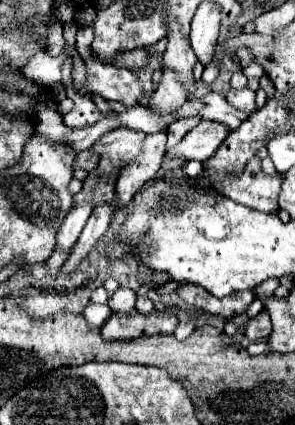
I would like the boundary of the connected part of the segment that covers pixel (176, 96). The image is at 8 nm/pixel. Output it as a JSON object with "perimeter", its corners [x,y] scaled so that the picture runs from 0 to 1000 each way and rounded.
{"perimeter":[[[549,162],[556,167],[556,186],[549,195],[529,205],[529,214],[508,224],[502,252],[515,252],[515,261],[542,261],[556,271],[569,266],[597,266],[603,252],[617,252],[637,233],[631,209],[617,205],[617,195],[597,186],[597,176],[576,162]]]}

